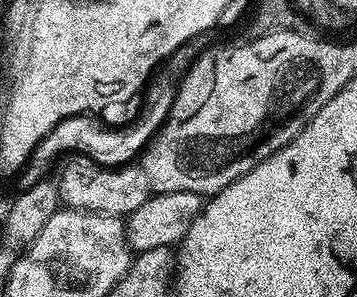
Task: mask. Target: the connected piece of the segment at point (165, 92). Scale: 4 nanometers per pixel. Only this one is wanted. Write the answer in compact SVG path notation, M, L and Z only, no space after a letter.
M206 34L194 36L188 42L181 44L172 55L167 56L162 61L160 67L151 75L148 81L148 87L144 92L146 101L143 102L138 117L131 124L126 124L123 128L109 128L108 125L94 120L98 118L93 115L83 114L69 116L56 126L52 126L52 130L48 130L48 134L44 134L44 138L40 138L40 142L36 142L32 154L26 160L25 168L17 173L16 180L18 180L19 184L17 187L25 190L36 186L36 182L47 179L51 175L50 171L53 170L54 163L58 159L61 161L71 154L86 156L90 160L95 160L97 164L108 168L129 165L133 161L130 159L134 155L135 159L145 149L146 145L154 139L155 134L160 130L160 126L164 126L164 122L172 110L172 102L176 102L180 82L186 76L187 70L196 62L196 58L200 58L200 54L211 47L212 40L209 40L210 38Z

